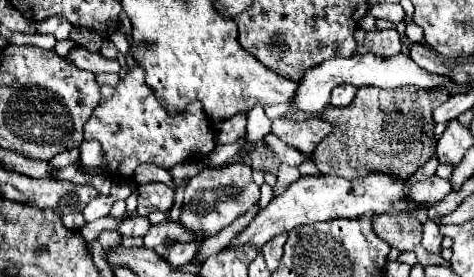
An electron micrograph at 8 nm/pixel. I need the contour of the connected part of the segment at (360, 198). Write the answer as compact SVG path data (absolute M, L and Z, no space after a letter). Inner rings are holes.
M369 175L365 179L341 179L341 177L301 177L297 179L285 193L271 199L267 207L263 207L255 219L233 237L233 241L225 249L235 249L241 245L253 245L261 249L267 241L271 241L279 233L289 233L297 225L329 221L329 219L353 219L365 213L389 213L391 209L405 209L403 197L409 193L403 181L385 175Z

